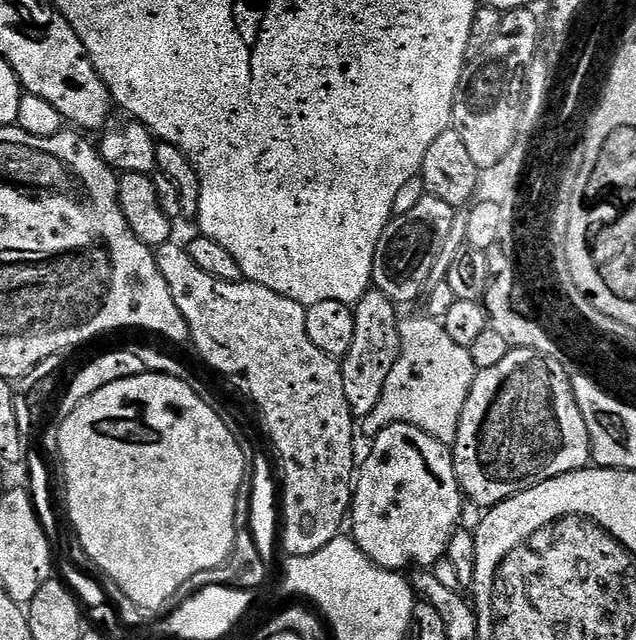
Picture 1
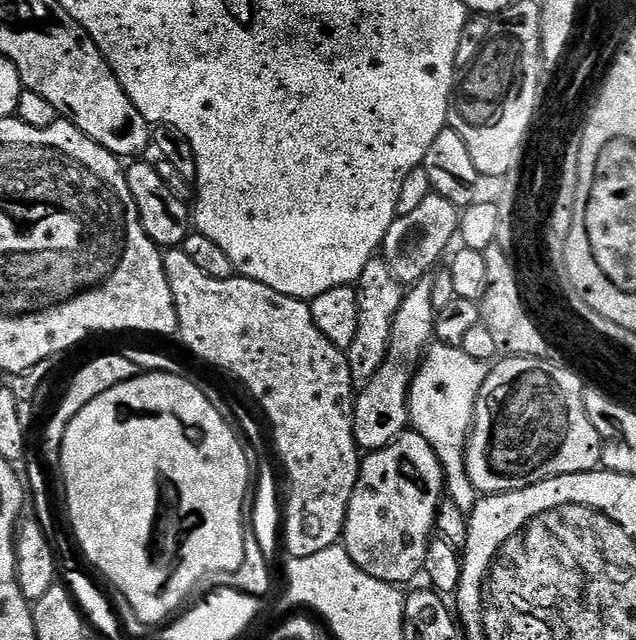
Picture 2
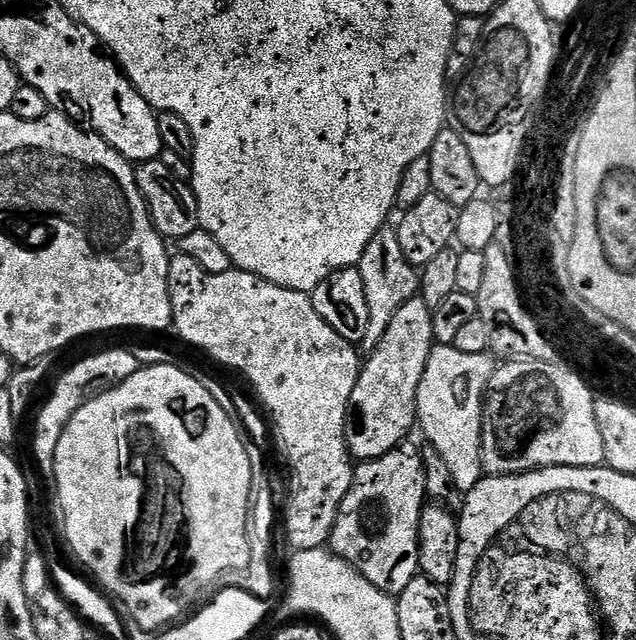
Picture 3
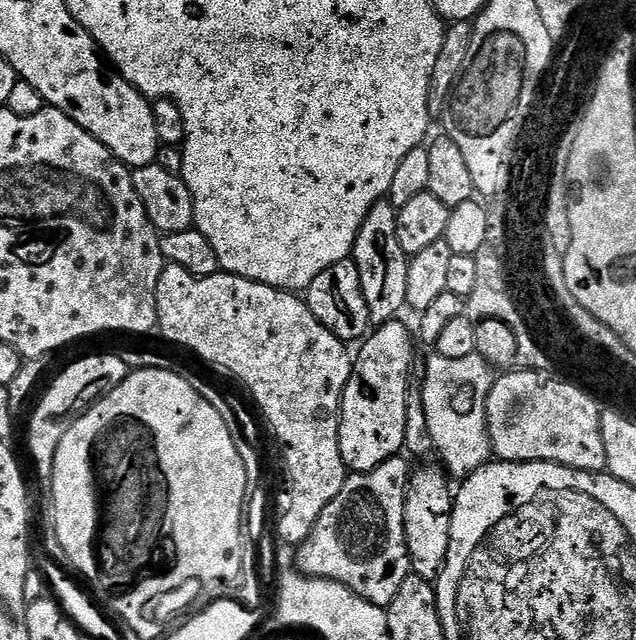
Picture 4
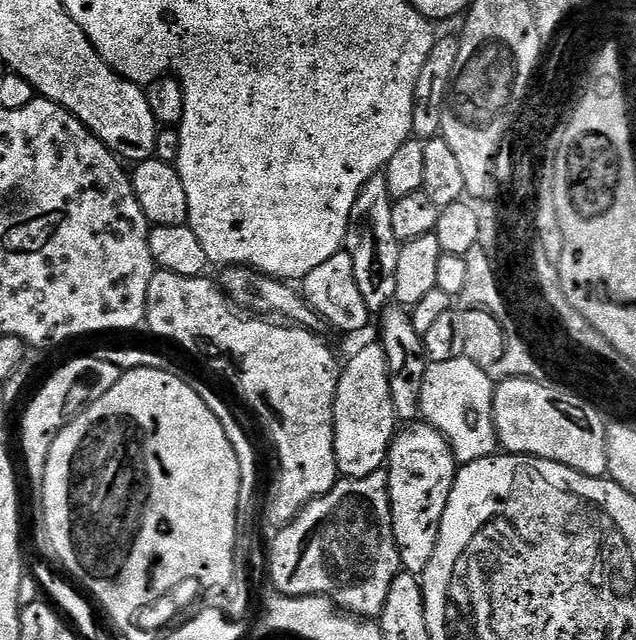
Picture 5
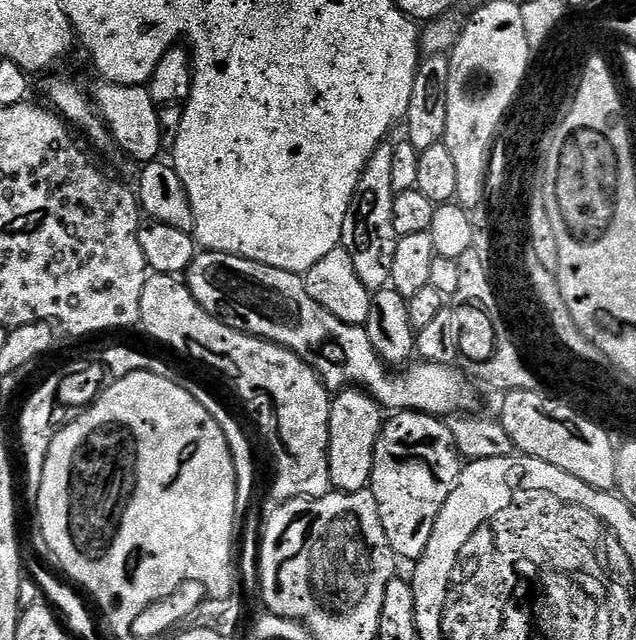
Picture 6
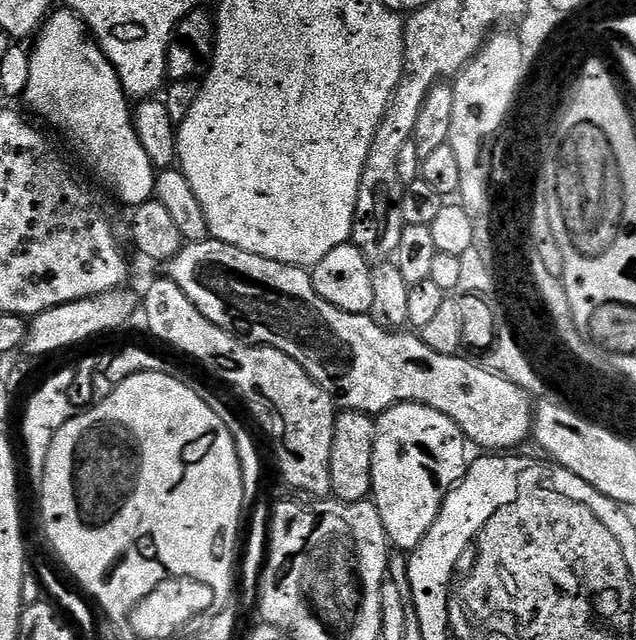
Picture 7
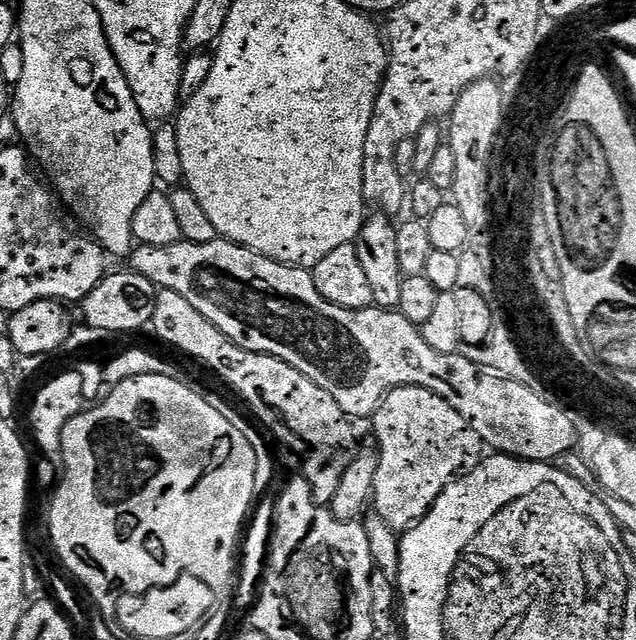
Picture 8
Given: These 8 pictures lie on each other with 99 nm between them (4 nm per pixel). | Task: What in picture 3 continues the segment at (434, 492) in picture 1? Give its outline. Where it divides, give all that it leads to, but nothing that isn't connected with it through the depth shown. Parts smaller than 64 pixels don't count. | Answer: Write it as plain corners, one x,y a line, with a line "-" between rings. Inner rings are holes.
408,447
395,448
377,460
365,460
355,465
352,485
336,510
330,535
331,554
349,564
370,586
393,598
406,590
420,572
418,526
420,511
426,506
426,485
421,453

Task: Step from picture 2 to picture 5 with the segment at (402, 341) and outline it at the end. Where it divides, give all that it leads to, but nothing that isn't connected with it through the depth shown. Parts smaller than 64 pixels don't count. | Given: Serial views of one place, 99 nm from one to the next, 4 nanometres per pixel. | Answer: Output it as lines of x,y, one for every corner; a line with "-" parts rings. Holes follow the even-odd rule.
379,342
360,348
343,365
336,401
332,411
336,472
349,480
366,478
381,471
388,459
388,449
398,431
394,402
390,398
390,378
386,354

